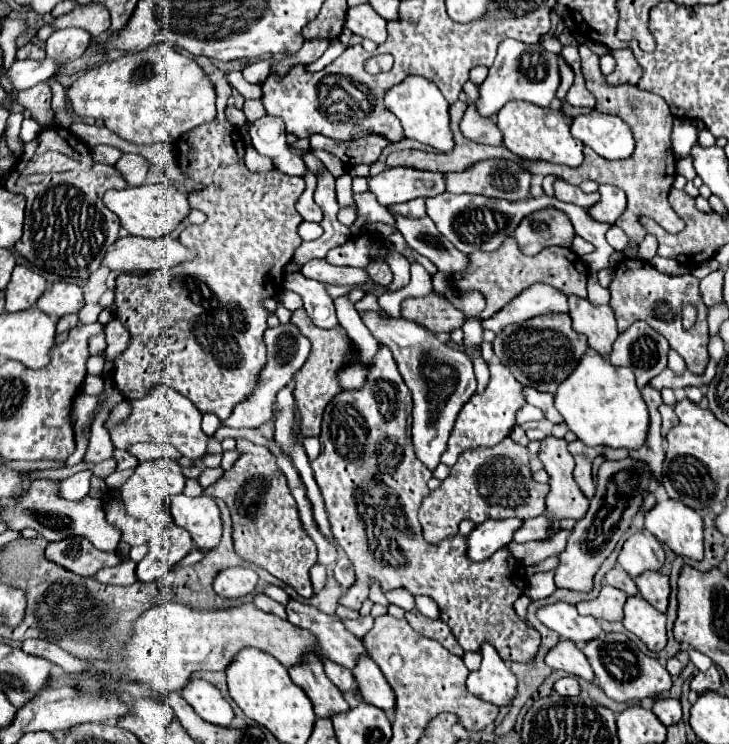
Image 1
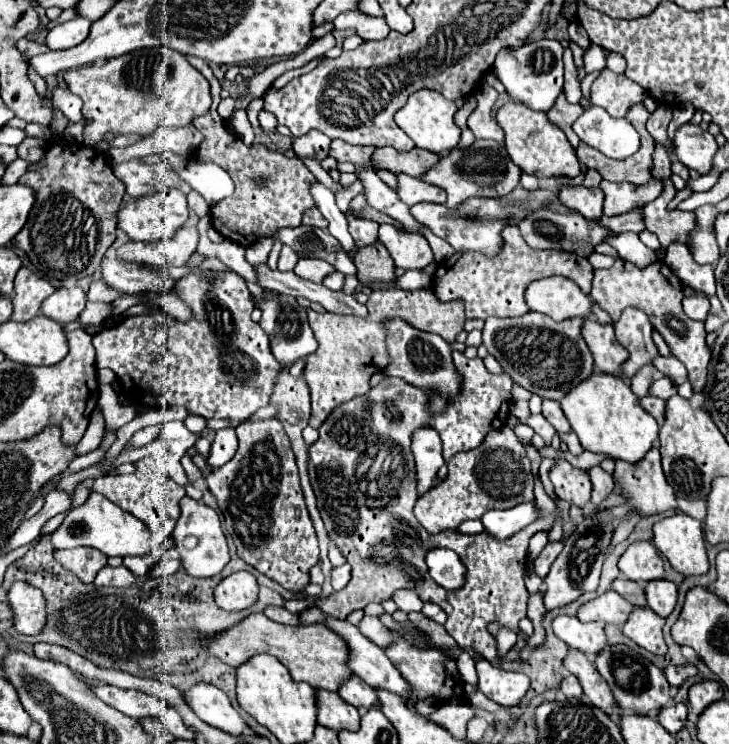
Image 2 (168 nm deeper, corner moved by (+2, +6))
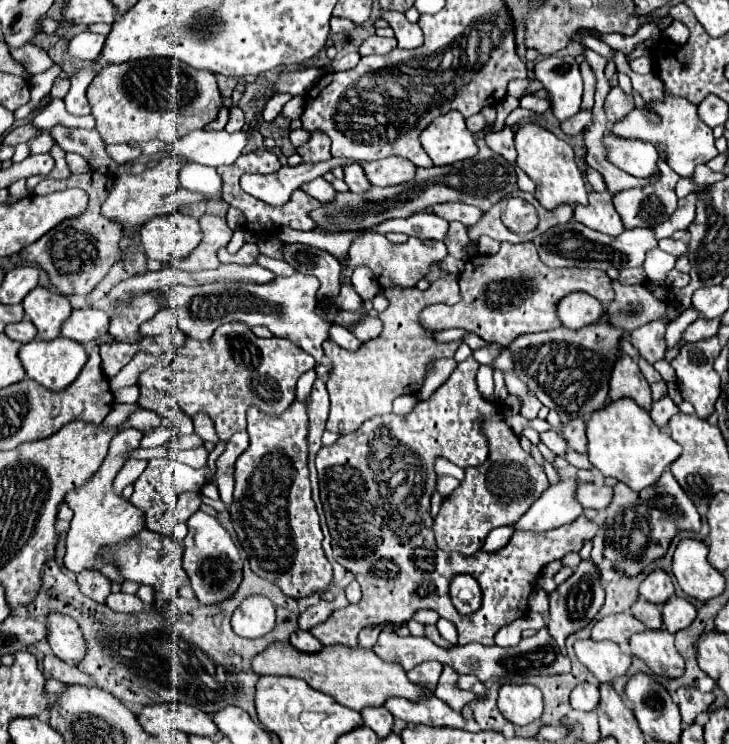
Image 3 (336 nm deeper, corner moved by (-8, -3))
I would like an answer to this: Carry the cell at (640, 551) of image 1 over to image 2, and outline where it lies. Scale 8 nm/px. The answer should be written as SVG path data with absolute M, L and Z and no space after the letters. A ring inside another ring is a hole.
M635 541L619 559L619 571L637 583L663 577L663 559L651 541Z

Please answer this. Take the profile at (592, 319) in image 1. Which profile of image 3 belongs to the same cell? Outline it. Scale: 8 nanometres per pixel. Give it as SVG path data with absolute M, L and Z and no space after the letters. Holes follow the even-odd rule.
M621 354L619 362L613 368L613 376L609 382L609 398L621 400L631 398L647 412L651 410L651 390L647 380L643 380L643 374L639 372L639 366L627 356Z

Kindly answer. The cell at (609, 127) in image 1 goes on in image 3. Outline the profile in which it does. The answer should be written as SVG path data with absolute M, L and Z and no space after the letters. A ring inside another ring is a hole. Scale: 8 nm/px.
M605 132L603 144L607 148L609 162L627 174L637 178L659 176L659 154L651 144L643 144L641 140L623 140L611 132Z

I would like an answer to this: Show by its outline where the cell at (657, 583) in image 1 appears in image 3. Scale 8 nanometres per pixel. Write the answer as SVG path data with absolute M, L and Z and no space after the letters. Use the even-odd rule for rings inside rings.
M673 596L671 600L667 600L667 604L663 604L663 624L667 628L667 632L675 634L683 628L689 628L693 624L697 616L697 608L687 602L685 598L677 598Z

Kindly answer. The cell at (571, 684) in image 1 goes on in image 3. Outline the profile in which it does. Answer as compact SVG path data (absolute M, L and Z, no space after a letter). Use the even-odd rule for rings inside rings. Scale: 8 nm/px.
M591 682L579 684L571 692L571 708L581 710L581 712L591 712L599 704L599 686Z

